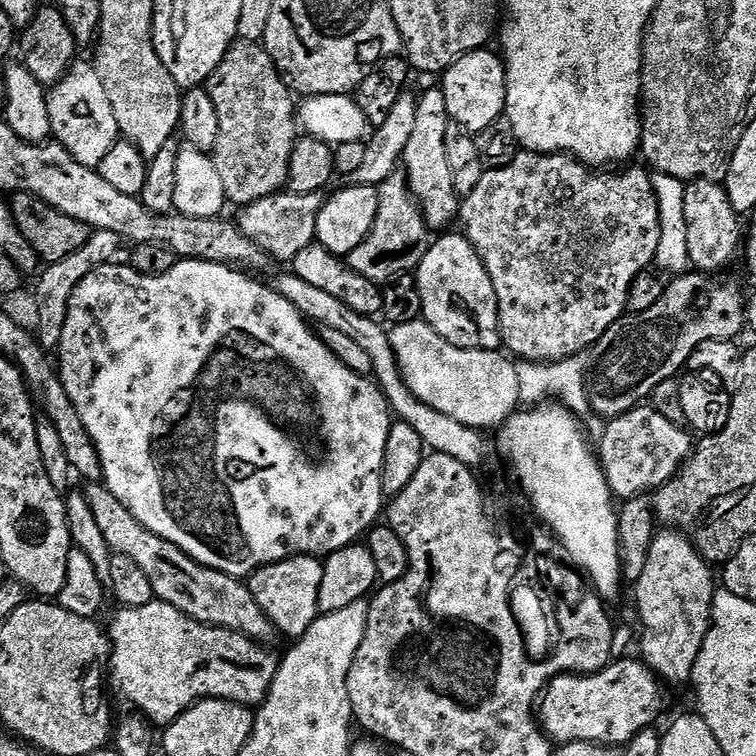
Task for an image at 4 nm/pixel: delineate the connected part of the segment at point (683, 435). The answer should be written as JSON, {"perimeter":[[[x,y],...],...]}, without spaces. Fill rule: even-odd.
{"perimeter":[[[637,406],[631,408],[626,414],[613,416],[607,421],[605,436],[598,442],[598,459],[613,497],[626,501],[632,500],[636,496],[655,493],[656,489],[666,482],[670,482],[670,478],[674,478],[676,471],[688,461],[693,447],[693,437],[684,428],[676,428],[651,406]]]}

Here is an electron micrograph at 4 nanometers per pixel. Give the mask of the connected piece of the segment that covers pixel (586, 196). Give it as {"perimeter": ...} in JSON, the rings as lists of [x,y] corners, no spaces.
{"perimeter":[[[520,150],[509,164],[484,171],[478,186],[474,186],[474,190],[470,190],[470,194],[463,197],[458,224],[464,227],[461,228],[462,235],[474,246],[478,258],[486,266],[486,274],[490,274],[490,282],[494,282],[494,294],[498,298],[500,339],[503,347],[505,349],[508,347],[507,351],[517,361],[542,363],[587,353],[588,349],[598,342],[600,335],[610,330],[610,326],[614,326],[614,322],[625,315],[626,294],[630,290],[630,282],[634,282],[638,274],[649,271],[653,267],[659,240],[658,200],[651,186],[649,169],[644,166],[632,167],[597,174],[587,164],[581,164],[579,160],[574,160],[567,154],[545,154]]]}

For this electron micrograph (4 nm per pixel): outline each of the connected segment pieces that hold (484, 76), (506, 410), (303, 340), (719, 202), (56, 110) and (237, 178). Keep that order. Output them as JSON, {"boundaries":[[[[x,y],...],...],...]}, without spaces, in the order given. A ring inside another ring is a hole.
{"boundaries":[[[[489,50],[471,52],[458,62],[451,64],[442,73],[442,87],[446,94],[446,110],[451,123],[463,128],[469,134],[478,134],[482,130],[493,127],[496,120],[506,112],[506,90],[508,74],[504,71],[504,61]]],[[[423,319],[397,324],[391,329],[390,335],[401,378],[406,387],[426,406],[448,415],[455,422],[464,423],[466,427],[477,430],[492,427],[495,429],[517,411],[520,398],[518,377],[515,374],[516,364],[507,355],[500,356],[499,351],[483,352],[454,346],[446,342],[446,338],[439,336],[430,325],[424,323]]],[[[177,259],[174,270],[166,270],[166,274],[157,276],[147,276],[138,274],[127,263],[119,264],[113,262],[94,270],[94,274],[86,274],[82,282],[78,282],[78,290],[74,290],[69,302],[69,312],[66,314],[66,322],[62,331],[62,338],[58,349],[60,364],[58,360],[58,375],[60,385],[66,390],[74,410],[78,410],[78,418],[82,418],[82,426],[90,434],[93,446],[98,450],[100,459],[100,471],[102,473],[102,484],[108,487],[108,492],[133,516],[136,524],[146,526],[158,538],[170,542],[174,546],[181,548],[190,558],[194,558],[200,564],[206,565],[219,572],[225,572],[237,578],[247,578],[259,568],[265,568],[268,564],[288,560],[292,556],[315,556],[317,558],[327,558],[332,552],[337,552],[339,548],[349,548],[357,543],[381,519],[386,508],[386,497],[382,486],[382,462],[386,458],[386,438],[390,438],[390,426],[394,423],[393,413],[389,409],[387,399],[383,390],[376,382],[373,382],[367,375],[360,375],[354,370],[347,369],[327,349],[315,331],[311,332],[309,321],[300,315],[300,312],[282,294],[278,294],[275,287],[259,284],[256,280],[251,280],[249,273],[244,270],[237,270],[235,267],[226,264],[215,264],[205,260],[182,260]]],[[[689,180],[684,185],[683,213],[686,218],[688,263],[695,271],[720,274],[732,264],[736,251],[742,248],[741,217],[734,210],[723,183],[715,180]]],[[[83,58],[77,59],[58,83],[51,85],[48,92],[50,126],[55,143],[60,144],[82,166],[99,169],[102,158],[121,139],[118,118],[114,118],[114,106],[106,95],[106,86],[98,74],[95,63],[88,64]]],[[[236,42],[222,58],[218,70],[207,82],[214,110],[218,110],[218,142],[211,153],[218,178],[222,178],[225,201],[245,206],[279,193],[288,183],[290,154],[298,139],[298,104],[288,83],[280,77],[276,63],[260,42]]]]}

